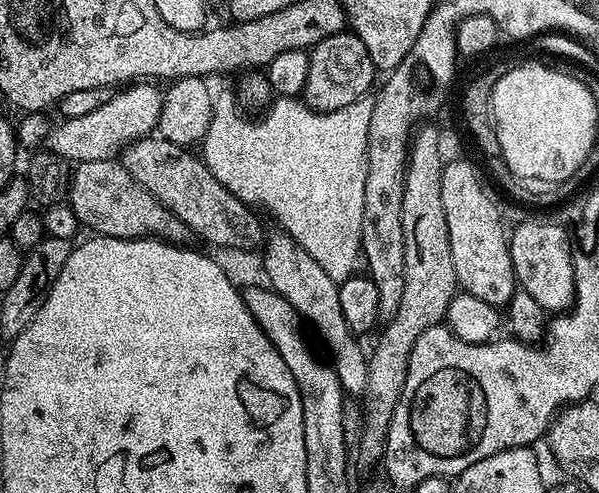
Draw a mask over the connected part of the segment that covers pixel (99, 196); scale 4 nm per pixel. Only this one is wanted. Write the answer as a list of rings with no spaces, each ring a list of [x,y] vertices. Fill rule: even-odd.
[[[118,159],[81,161],[74,165],[71,183],[65,197],[73,214],[84,229],[92,228],[92,233],[112,236],[122,240],[154,238],[169,244],[187,246],[192,243],[193,234],[181,218],[177,218],[145,186],[141,186],[125,170]]]

